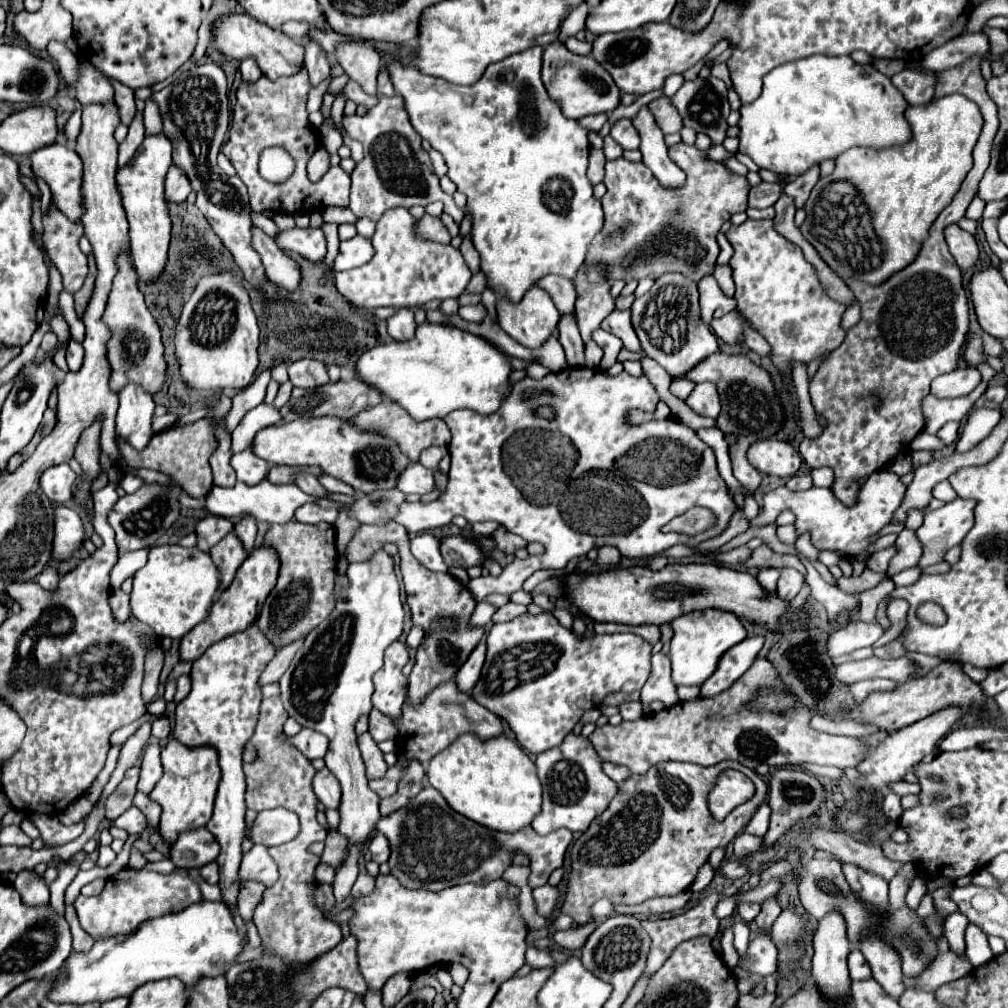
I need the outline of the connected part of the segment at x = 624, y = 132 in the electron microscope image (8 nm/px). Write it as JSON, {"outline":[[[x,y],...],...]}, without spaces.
{"outline":[[[620,119],[620,121],[616,121],[612,125],[610,137],[616,143],[620,143],[624,149],[638,149],[638,145],[640,145],[640,133],[634,127],[632,119]]]}

